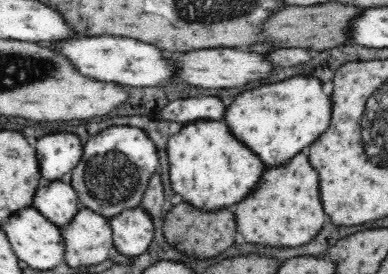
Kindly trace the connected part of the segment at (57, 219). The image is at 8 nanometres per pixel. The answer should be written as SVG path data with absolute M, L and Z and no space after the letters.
M62 180L40 186L34 196L34 206L58 228L68 225L82 207L74 188Z

